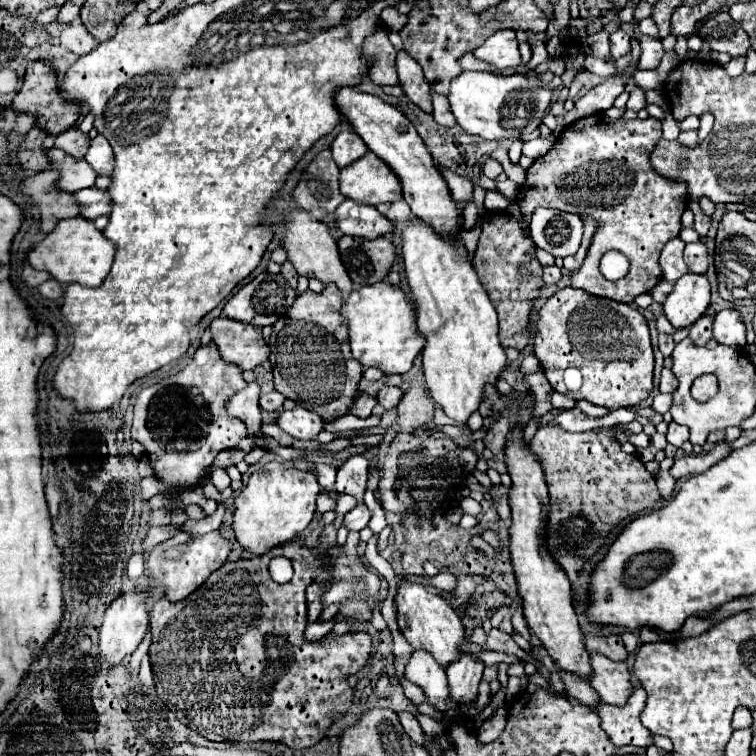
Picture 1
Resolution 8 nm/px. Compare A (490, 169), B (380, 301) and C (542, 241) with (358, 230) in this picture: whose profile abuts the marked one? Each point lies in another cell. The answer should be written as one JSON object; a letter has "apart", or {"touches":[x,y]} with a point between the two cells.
{"A":"apart","B":"apart","C":"apart"}

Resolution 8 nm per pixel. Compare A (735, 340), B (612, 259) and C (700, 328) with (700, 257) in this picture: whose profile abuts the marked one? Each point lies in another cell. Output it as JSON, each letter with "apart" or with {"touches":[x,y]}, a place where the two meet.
{"A":"apart","B":"apart","C":"apart"}

